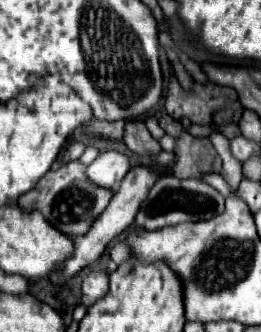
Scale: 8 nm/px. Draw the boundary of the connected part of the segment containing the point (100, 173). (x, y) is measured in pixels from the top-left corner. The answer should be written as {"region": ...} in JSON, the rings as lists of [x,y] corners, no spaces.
{"region":[[[106,150],[88,166],[86,174],[94,184],[116,190],[128,170],[130,170],[130,160],[124,152]]]}

